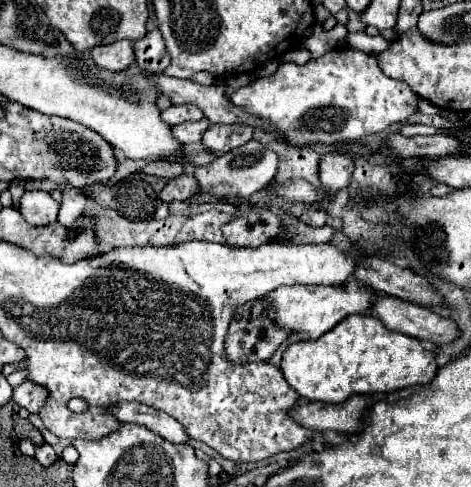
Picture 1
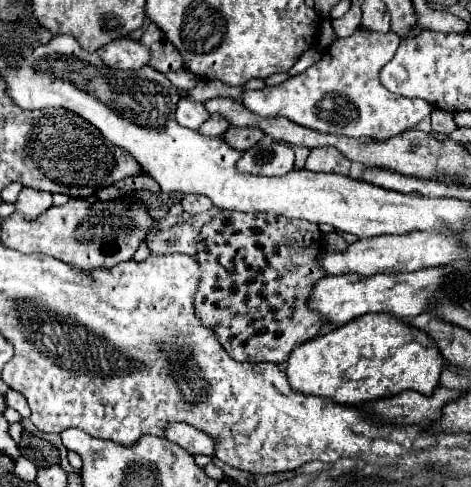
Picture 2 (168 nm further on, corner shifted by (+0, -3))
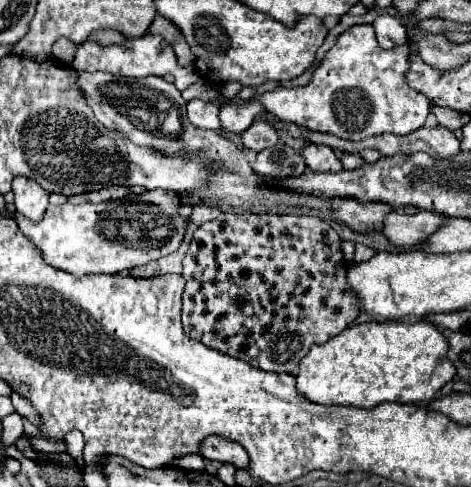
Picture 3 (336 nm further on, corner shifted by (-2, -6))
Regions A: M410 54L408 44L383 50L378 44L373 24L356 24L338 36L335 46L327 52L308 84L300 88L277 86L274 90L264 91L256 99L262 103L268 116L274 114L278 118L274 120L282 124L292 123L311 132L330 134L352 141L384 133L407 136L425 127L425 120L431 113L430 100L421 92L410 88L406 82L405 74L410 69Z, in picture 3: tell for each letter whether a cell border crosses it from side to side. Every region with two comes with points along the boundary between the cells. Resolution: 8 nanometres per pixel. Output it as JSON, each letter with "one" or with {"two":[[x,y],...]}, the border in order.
{"A":"one"}

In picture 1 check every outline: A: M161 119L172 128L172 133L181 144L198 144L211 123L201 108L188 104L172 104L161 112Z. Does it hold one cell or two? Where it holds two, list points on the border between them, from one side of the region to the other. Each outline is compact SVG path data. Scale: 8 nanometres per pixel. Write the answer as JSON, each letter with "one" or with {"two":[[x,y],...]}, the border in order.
{"A":{"two":[[204,117],[194,121],[183,121],[170,126]]}}

